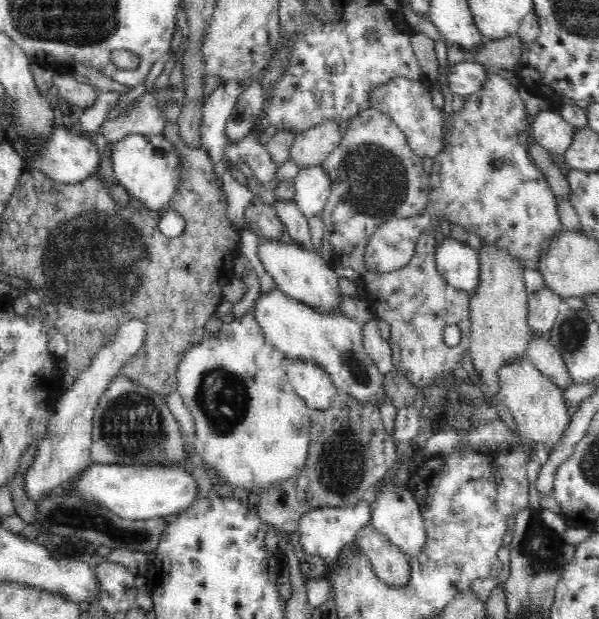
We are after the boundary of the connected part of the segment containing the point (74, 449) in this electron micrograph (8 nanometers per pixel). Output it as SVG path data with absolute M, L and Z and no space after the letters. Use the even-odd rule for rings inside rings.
M132 319L119 326L113 334L113 339L108 341L93 361L78 375L74 384L65 392L59 393L56 397L52 414L49 416L49 423L45 437L38 442L36 455L31 465L27 469L24 477L24 490L30 501L37 501L46 496L48 492L57 490L62 484L70 482L78 476L80 470L84 470L86 466L90 466L91 456L90 448L92 444L91 430L93 426L93 414L96 406L101 398L101 394L108 388L114 377L118 376L120 366L124 366L128 362L128 358L132 358L134 353L138 352L144 338L146 338L146 323L142 319Z

